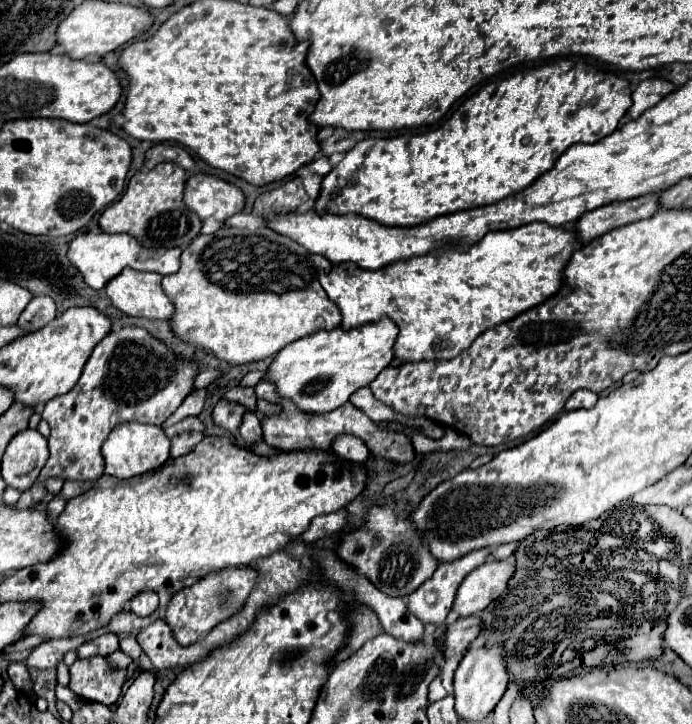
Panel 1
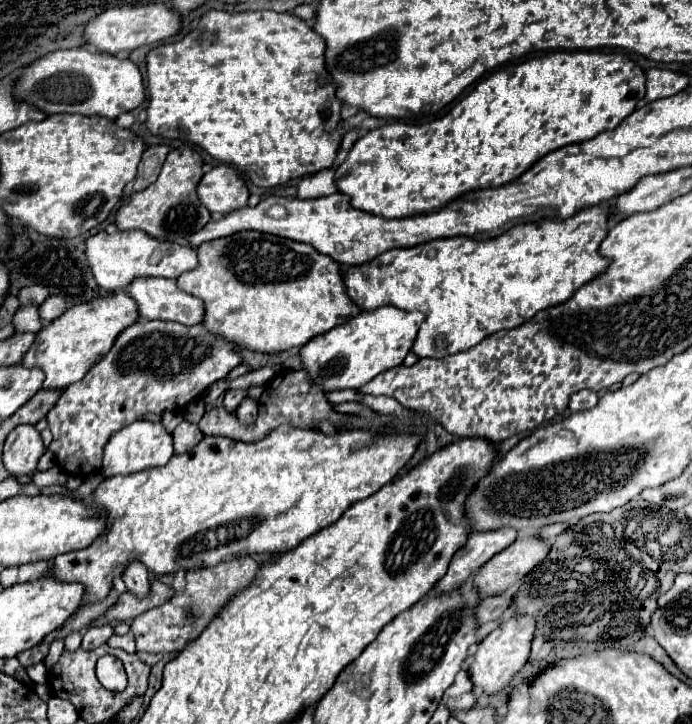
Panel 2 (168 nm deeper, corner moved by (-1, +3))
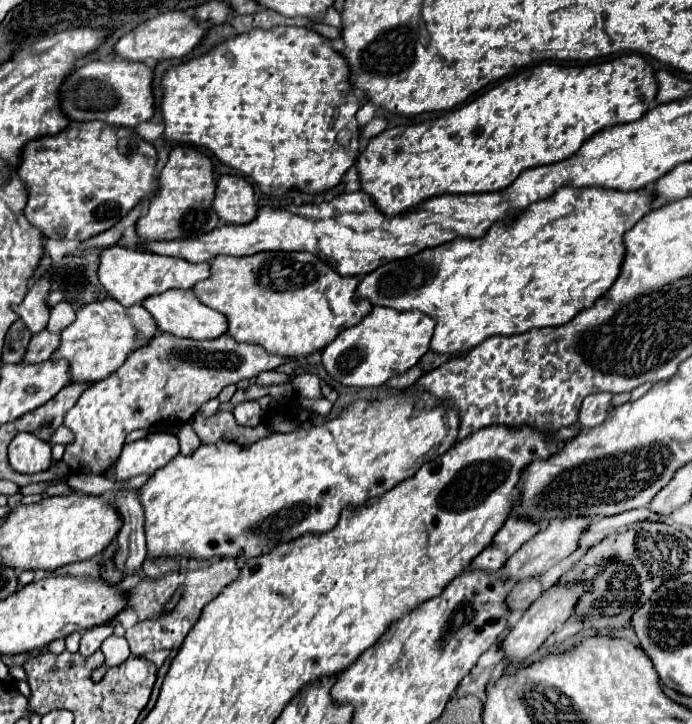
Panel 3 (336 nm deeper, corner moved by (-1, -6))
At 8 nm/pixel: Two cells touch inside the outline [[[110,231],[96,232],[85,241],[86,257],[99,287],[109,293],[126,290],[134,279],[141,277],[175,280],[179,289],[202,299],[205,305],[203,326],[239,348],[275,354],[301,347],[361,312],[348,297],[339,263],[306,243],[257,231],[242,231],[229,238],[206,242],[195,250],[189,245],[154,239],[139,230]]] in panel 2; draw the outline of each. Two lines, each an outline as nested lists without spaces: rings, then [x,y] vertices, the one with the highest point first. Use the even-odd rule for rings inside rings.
[[[102,230],[85,241],[86,257],[98,286],[106,293],[126,290],[134,279],[165,277],[172,280],[198,267],[197,250],[176,242],[160,241],[139,230]]]
[[[242,231],[202,244],[197,257],[198,267],[180,275],[176,284],[179,289],[202,299],[205,305],[203,326],[239,348],[275,354],[301,347],[361,312],[348,297],[339,263],[309,244],[257,231]]]

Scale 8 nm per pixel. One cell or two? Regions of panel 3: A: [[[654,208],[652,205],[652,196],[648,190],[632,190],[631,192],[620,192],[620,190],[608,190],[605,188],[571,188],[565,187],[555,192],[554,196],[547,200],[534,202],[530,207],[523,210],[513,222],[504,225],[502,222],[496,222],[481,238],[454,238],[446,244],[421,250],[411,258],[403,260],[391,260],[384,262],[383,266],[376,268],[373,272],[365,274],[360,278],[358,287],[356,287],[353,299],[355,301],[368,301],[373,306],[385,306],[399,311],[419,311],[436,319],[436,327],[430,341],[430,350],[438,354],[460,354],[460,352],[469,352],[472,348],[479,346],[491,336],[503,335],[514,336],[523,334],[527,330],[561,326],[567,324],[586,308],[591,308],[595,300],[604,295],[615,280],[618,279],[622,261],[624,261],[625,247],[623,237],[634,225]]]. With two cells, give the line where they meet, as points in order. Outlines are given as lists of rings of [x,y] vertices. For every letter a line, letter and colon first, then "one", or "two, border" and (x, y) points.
A: one

